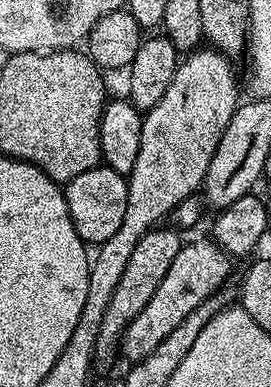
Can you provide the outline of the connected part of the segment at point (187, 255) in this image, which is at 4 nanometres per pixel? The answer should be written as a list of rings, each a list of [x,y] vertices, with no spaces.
[[[211,238],[181,243],[174,262],[170,262],[170,270],[166,270],[166,278],[162,278],[158,290],[154,290],[150,302],[146,302],[142,314],[135,316],[126,326],[120,338],[122,356],[128,362],[135,362],[150,354],[150,350],[154,350],[154,346],[158,346],[158,342],[178,326],[178,322],[185,320],[191,312],[198,310],[198,306],[202,306],[202,302],[206,302],[206,298],[225,287],[224,279],[232,272],[231,263],[228,253],[223,252]]]

